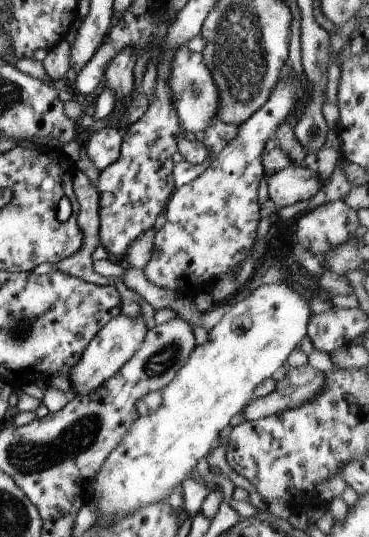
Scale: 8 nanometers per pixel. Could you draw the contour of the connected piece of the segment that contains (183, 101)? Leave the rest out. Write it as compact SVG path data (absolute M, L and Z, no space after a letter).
M186 44L182 45L174 53L168 80L172 89L173 107L178 115L179 129L184 129L188 136L203 132L209 120L216 118L218 95L200 54L189 52Z

